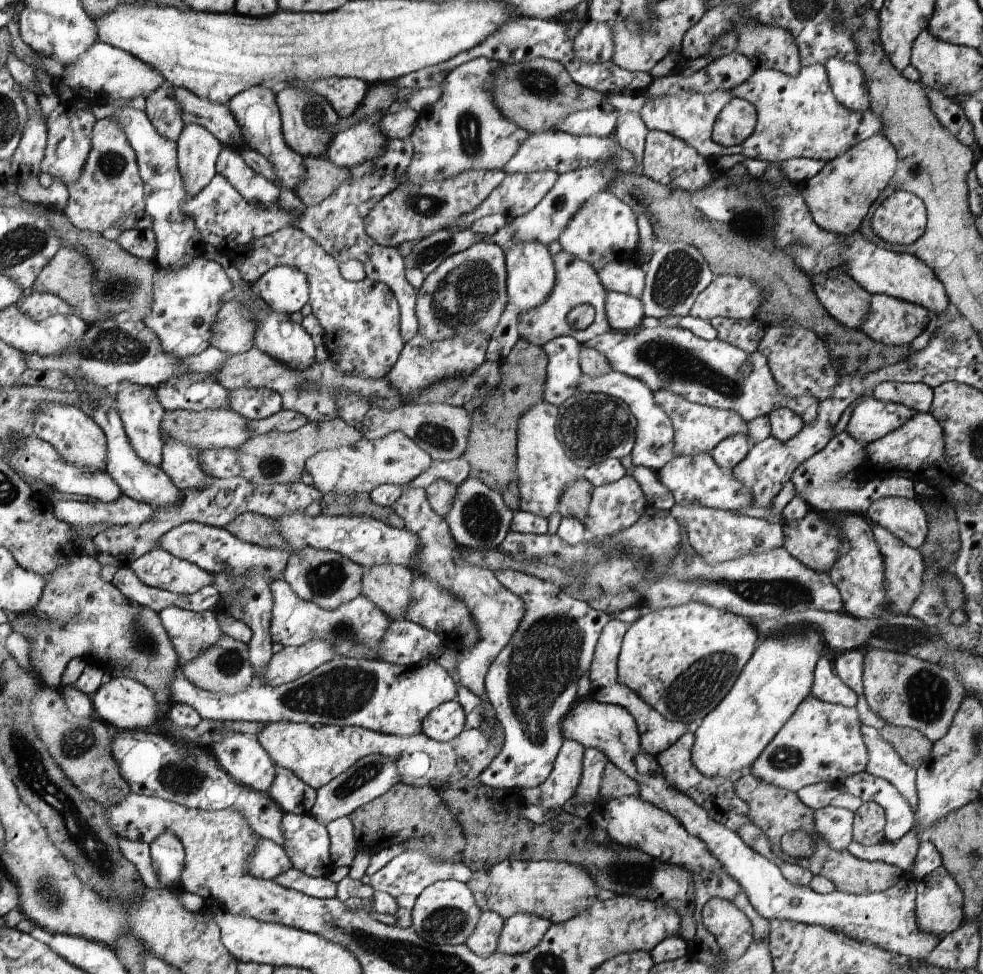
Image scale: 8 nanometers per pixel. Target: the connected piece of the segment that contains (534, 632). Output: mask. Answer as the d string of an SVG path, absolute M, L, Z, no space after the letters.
M500 569L495 570L494 573L496 574L496 578L498 578L509 591L523 598L523 601L526 603L526 612L524 613L523 622L519 626L518 632L511 638L510 644L504 648L503 652L495 658L494 664L491 665L490 672L487 673L486 692L483 696L490 702L495 712L495 718L498 719L503 726L505 743L498 756L491 762L491 765L484 770L478 779L482 781L482 784L495 789L531 789L543 784L550 776L555 766L555 762L558 760L559 750L562 748L564 740L566 740L562 734L562 722L564 722L564 718L566 718L568 712L572 710L572 706L581 699L576 693L576 684L578 684L578 679L586 670L590 671L591 662L593 661L595 649L596 646L598 646L602 630L604 630L607 622L614 619L614 617L609 615L606 611L597 611L587 602L573 599L570 595L566 594L556 582L539 579L537 576L531 575L530 573L514 569Z

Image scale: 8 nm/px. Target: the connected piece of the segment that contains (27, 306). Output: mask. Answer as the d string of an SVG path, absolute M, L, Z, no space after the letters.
M36 291L28 297L20 299L16 306L37 321L52 315L72 315L75 309L69 303L64 302L64 299L61 299L58 295Z

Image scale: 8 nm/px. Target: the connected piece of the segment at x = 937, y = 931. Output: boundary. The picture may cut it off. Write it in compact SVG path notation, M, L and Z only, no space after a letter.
M940 865L930 874L917 880L915 915L919 929L930 934L934 933L941 940L944 939L946 935L956 930L965 920L965 912L963 911L964 897L960 885L954 880L954 877L948 870L945 869L944 865Z

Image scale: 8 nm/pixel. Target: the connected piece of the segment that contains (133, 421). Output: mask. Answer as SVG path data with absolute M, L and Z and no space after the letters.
M124 381L115 386L113 390L116 392L118 413L123 419L123 425L132 448L136 450L136 454L144 462L150 463L155 467L161 467L165 442L161 436L159 426L166 409L157 399L154 388Z

